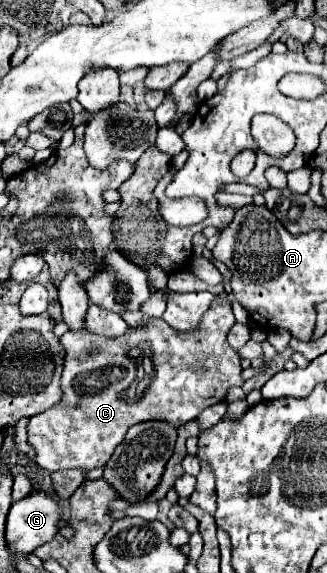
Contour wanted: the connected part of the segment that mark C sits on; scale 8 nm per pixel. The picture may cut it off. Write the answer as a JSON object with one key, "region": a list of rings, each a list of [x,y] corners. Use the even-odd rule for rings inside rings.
{"region":[[[216,296],[202,316],[200,324],[192,332],[178,332],[168,328],[160,318],[148,318],[144,326],[130,328],[124,338],[104,338],[88,330],[66,332],[60,342],[66,350],[62,390],[64,396],[56,408],[36,414],[28,422],[28,442],[36,450],[36,462],[48,470],[92,470],[104,468],[110,460],[114,448],[124,440],[130,426],[146,420],[164,420],[172,426],[182,426],[196,420],[202,410],[218,402],[226,402],[228,390],[232,386],[242,386],[240,356],[226,342],[226,328],[234,324],[232,304],[226,296]]]}

